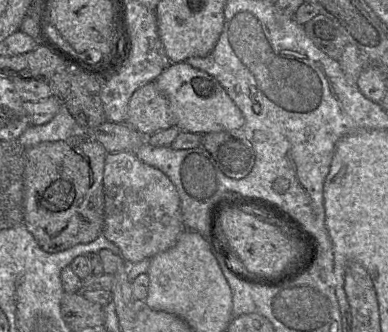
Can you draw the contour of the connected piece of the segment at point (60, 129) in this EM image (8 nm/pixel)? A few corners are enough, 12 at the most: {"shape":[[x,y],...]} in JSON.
{"shape":[[62,102],[52,120],[30,125],[17,140],[26,149],[67,140],[76,123]]}

